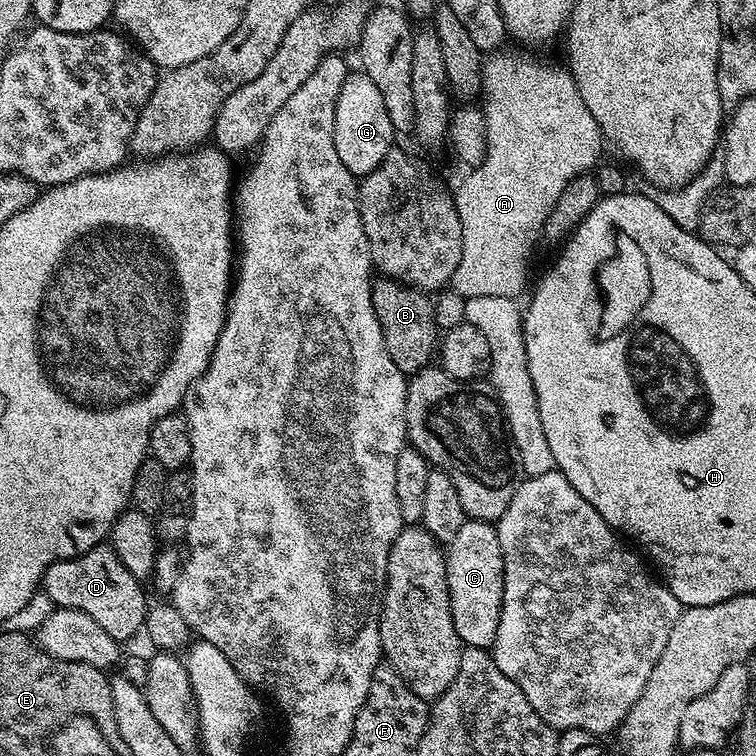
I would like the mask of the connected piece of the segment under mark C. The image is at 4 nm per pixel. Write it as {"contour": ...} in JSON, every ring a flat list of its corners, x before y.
{"contour":[[465,519,454,542,446,546,444,561,454,630,458,630,461,645,491,649,498,634,498,618,502,610,504,589,504,559,502,546,498,546,495,523]]}

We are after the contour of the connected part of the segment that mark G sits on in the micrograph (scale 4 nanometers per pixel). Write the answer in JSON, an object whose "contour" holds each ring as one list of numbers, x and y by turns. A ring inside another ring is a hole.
{"contour":[[362,72,349,73,336,99,335,108,335,149,342,164,357,178,372,173,393,149,396,133,390,116,383,105,378,86]]}

